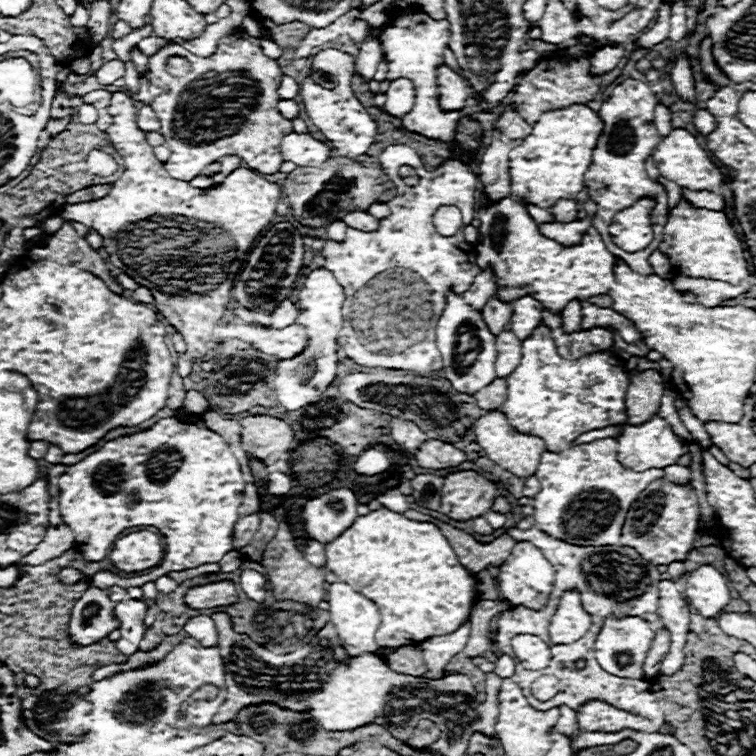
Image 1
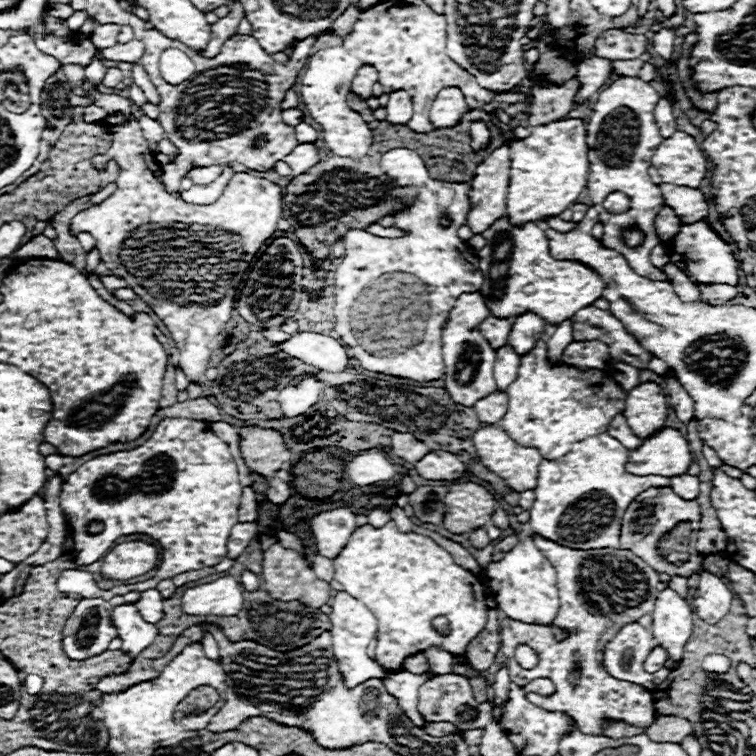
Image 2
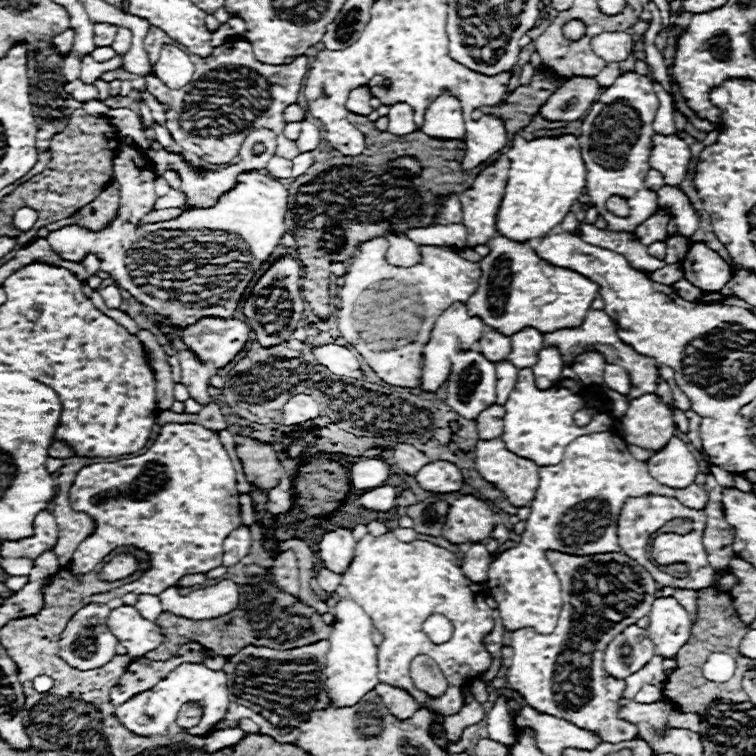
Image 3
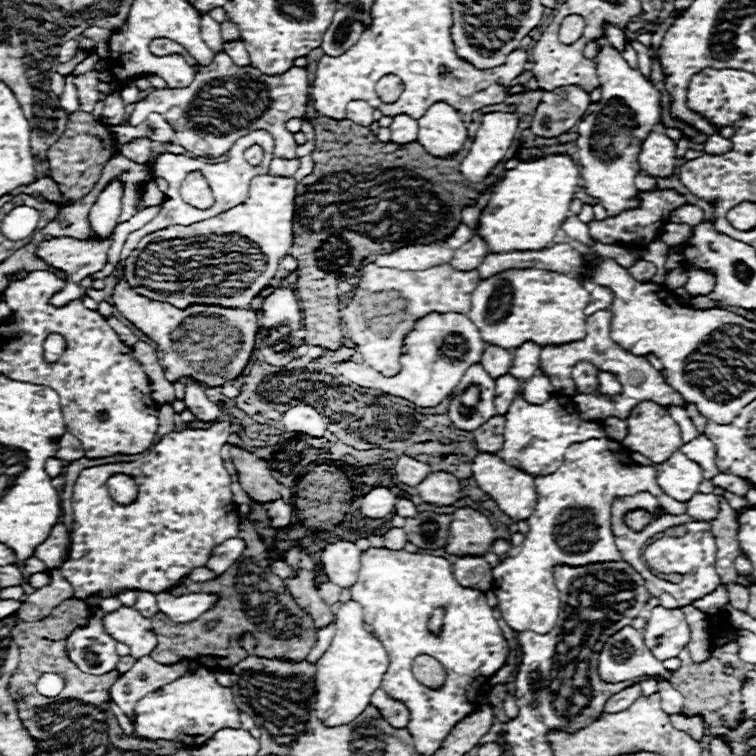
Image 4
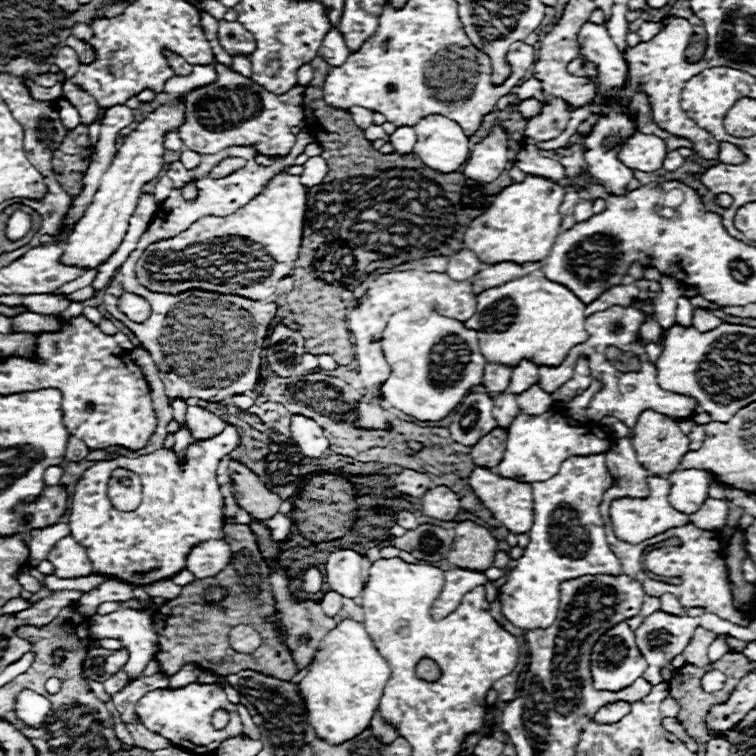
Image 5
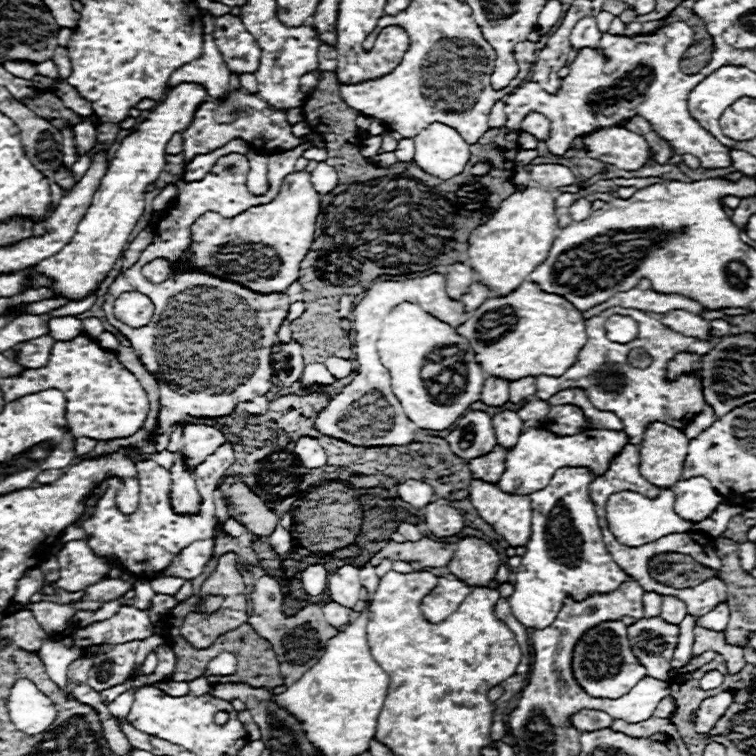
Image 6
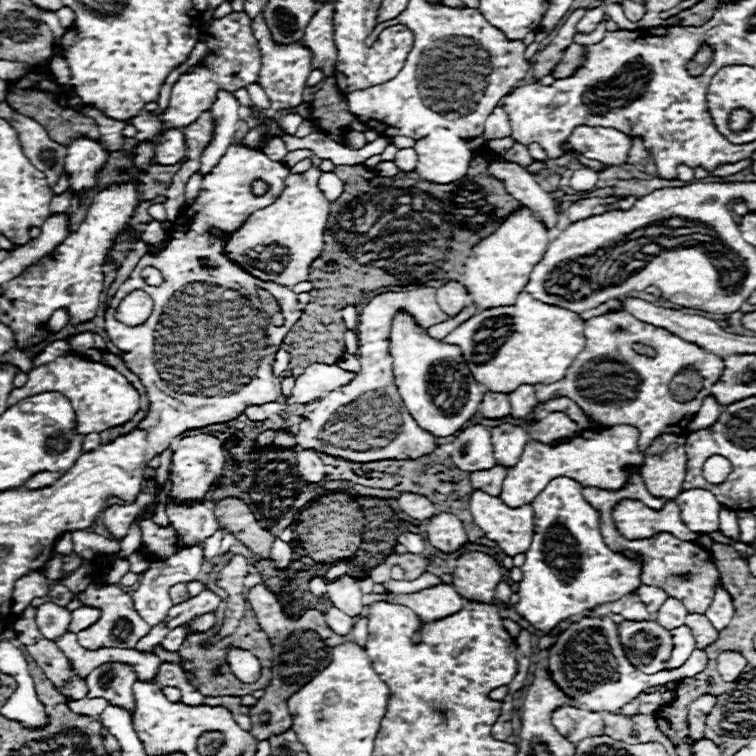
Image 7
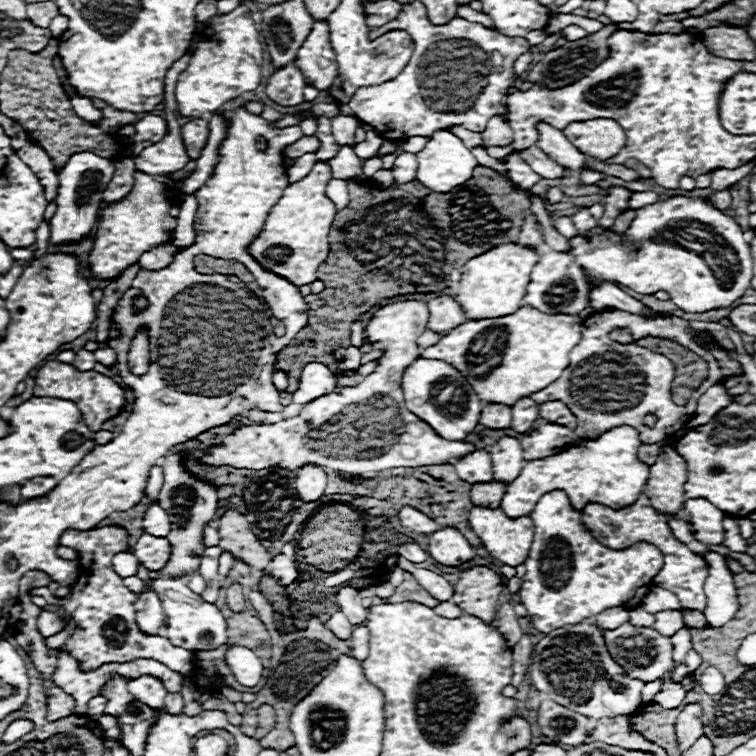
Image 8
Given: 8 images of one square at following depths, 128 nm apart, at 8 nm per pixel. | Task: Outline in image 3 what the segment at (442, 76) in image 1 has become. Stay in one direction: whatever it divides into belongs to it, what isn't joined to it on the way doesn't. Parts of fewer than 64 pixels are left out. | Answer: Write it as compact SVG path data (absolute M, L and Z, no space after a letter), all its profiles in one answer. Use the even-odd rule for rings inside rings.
M450 94L438 96L428 106L424 114L424 124L420 126L420 130L428 134L430 138L462 140L464 138L464 118L462 118L460 102Z

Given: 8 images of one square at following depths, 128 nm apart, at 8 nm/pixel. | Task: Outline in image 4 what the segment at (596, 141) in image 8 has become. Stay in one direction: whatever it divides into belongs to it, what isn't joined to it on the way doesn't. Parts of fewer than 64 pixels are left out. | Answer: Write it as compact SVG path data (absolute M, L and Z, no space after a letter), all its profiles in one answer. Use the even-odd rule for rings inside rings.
M650 132L638 152L638 166L644 174L650 176L672 176L676 166L676 144L662 132Z

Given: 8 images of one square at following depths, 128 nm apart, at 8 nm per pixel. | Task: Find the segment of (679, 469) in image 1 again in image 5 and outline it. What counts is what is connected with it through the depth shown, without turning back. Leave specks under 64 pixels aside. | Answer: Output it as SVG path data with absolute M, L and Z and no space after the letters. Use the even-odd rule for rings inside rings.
M708 498L696 514L690 514L690 522L696 528L710 530L710 532L722 530L726 526L726 518L728 518L726 500L714 500L714 498Z

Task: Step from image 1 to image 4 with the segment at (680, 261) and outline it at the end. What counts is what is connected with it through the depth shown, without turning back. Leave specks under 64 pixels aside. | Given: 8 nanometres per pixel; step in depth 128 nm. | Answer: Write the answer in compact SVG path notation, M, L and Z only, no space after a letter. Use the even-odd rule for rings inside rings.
M702 270L690 272L684 288L690 292L690 296L706 296L714 288L714 274L712 272L702 272Z

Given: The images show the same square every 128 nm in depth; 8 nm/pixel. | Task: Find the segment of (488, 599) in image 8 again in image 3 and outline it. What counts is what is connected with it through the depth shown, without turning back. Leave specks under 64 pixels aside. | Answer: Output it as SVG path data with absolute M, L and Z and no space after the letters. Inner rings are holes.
M458 496L446 516L446 524L442 530L442 536L452 544L464 544L464 542L482 542L490 538L496 516L492 516L494 510L474 498L474 496Z

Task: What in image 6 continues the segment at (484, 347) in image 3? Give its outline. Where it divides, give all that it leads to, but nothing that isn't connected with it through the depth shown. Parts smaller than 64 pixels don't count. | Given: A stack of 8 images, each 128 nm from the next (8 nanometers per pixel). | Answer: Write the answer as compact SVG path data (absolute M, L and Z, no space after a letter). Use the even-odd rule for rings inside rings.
M488 378L482 388L482 398L486 406L504 406L508 402L508 382L498 378Z

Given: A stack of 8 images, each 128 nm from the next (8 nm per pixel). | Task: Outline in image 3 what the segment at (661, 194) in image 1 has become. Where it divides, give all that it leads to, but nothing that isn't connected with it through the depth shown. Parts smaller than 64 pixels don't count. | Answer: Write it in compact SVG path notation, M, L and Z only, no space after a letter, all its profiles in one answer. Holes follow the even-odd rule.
M624 72L616 82L602 90L600 98L590 106L582 120L582 160L586 164L586 194L592 198L594 208L608 222L608 230L634 232L646 218L658 210L656 192L644 188L644 176L650 170L650 136L654 136L654 118L660 102L652 90L652 80L636 72ZM610 196L620 196L630 206L628 218L618 218L606 210ZM668 264L668 266L664 266L664 268L656 270L656 272L650 272L648 276L650 276L650 280L658 280L658 282L662 282L666 286L672 286L680 278L684 278L684 272L682 272L680 264Z

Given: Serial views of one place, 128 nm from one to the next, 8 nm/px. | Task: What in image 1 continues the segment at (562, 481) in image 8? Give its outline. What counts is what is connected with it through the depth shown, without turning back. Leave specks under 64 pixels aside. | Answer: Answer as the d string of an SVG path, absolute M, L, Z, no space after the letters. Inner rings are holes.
M540 324L526 342L522 342L522 362L520 366L506 378L506 402L502 404L502 412L506 414L510 426L522 434L540 436L546 444L548 452L560 452L572 446L572 442L590 430L600 430L612 424L626 422L624 398L628 390L628 374L616 354L610 350L596 352L594 356L582 356L578 360L564 360L556 352L556 344L550 336L550 330Z

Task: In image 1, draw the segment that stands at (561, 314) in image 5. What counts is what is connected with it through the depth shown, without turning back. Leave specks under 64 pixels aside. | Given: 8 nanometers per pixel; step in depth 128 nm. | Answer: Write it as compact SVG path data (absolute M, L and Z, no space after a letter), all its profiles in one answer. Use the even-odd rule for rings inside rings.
M512 198L500 200L494 206L486 206L482 202L478 220L480 244L476 246L476 264L480 268L492 268L498 288L496 298L502 302L514 302L522 296L532 296L544 308L562 312L570 300L578 298L580 302L586 302L592 296L608 294L614 284L612 268L616 256L606 250L596 228L586 232L582 244L564 248L562 244L542 236L528 210Z

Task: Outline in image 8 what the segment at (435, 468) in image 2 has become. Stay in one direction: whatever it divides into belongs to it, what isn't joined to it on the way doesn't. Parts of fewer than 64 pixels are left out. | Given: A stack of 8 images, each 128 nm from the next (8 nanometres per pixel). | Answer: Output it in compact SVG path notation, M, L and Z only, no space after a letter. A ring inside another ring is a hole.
M442 528L430 536L428 554L444 566L462 566L474 558L474 548L456 528Z

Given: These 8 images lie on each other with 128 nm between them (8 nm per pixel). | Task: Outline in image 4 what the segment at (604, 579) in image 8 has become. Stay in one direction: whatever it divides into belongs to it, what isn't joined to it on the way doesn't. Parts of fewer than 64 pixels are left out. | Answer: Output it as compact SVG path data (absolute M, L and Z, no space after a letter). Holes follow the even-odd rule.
M610 438L572 444L558 472L536 476L538 504L534 514L528 518L530 534L526 534L522 550L516 556L500 560L492 570L492 590L498 598L498 610L512 630L546 634L554 628L560 608L560 594L554 584L554 566L584 566L620 560L610 530L610 504L614 496L632 496L634 492L650 492L654 496L664 494L656 476L658 472L654 466L638 466L630 458L630 452Z

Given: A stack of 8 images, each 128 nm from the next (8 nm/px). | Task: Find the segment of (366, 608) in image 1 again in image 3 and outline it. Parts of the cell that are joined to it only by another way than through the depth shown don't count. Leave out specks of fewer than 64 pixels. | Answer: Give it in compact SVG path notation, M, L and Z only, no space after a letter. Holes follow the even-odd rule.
M342 598L332 610L336 622L328 636L330 650L324 662L324 676L326 676L326 692L328 700L336 708L354 706L358 704L370 690L376 688L378 680L378 648L372 642L372 620L366 612L350 598Z

